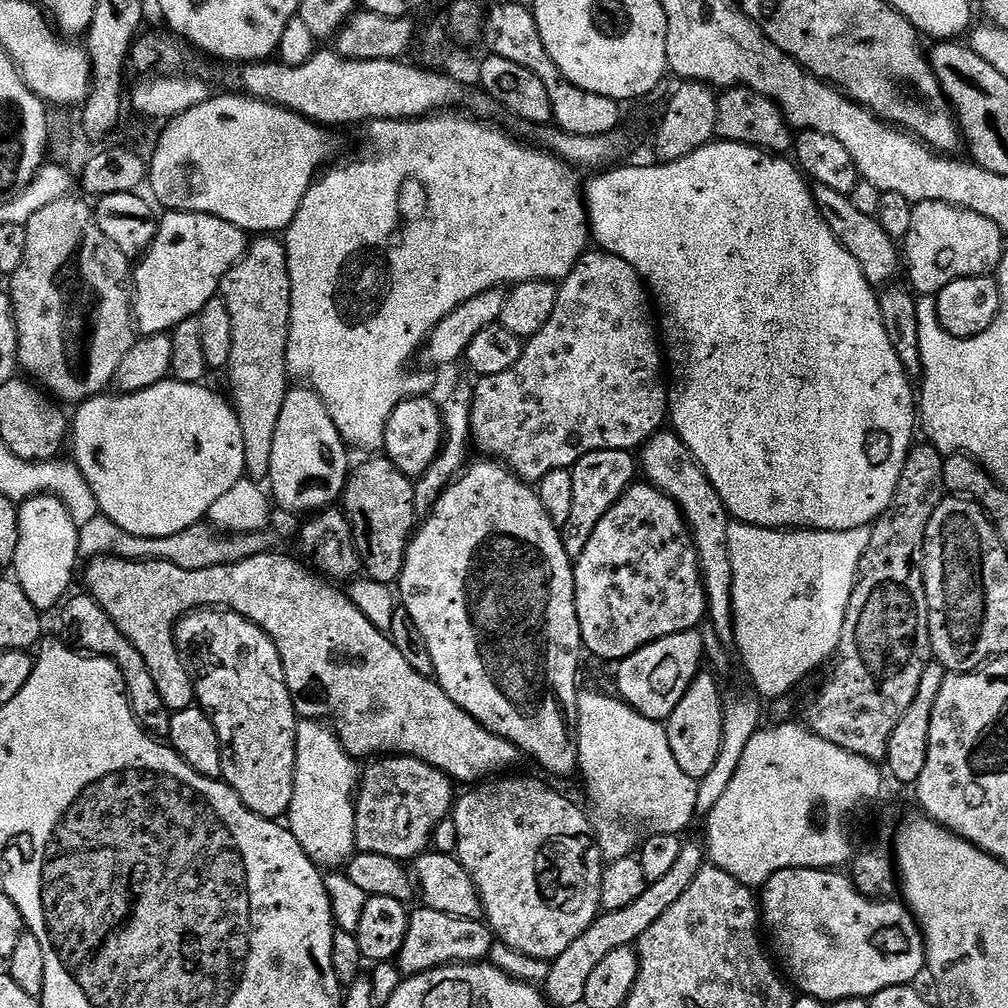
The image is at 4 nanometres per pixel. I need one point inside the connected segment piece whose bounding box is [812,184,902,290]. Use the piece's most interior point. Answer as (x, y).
(861, 235)

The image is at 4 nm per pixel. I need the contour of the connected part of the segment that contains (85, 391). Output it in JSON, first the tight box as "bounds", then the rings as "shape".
{"bounds":[10,194,138,406],"shape":[[[72,194],[66,196],[60,201],[51,203],[50,206],[43,207],[42,210],[38,210],[38,214],[34,214],[34,218],[30,218],[30,222],[26,226],[25,257],[22,258],[18,270],[10,276],[12,311],[16,313],[16,329],[20,335],[18,338],[19,367],[23,371],[25,368],[29,372],[27,375],[33,381],[43,385],[57,401],[63,402],[65,405],[72,404],[71,406],[79,405],[85,400],[92,399],[93,396],[101,395],[111,385],[114,374],[118,370],[119,364],[122,363],[122,358],[126,358],[126,354],[132,349],[132,343],[138,338],[132,318],[132,294],[134,291],[132,274],[134,268],[130,263],[130,257],[122,254],[122,250],[118,250],[118,246],[114,246],[114,242],[110,242],[110,238],[106,238],[106,234],[102,234],[102,230],[98,230],[93,205],[87,199],[75,200],[75,198],[76,196]]]}

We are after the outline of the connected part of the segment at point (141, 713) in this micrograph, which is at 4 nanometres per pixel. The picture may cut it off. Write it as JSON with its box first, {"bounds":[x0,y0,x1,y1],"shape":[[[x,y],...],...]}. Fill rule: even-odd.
{"bounds":[59,594,172,738],"shape":[[[87,594],[81,596],[69,595],[59,605],[60,612],[60,636],[59,639],[73,650],[79,650],[90,656],[107,656],[118,666],[118,670],[124,679],[124,685],[128,691],[128,703],[132,706],[132,713],[136,721],[150,736],[166,738],[170,734],[170,718],[172,711],[162,702],[162,694],[158,694],[158,685],[154,682],[154,674],[146,666],[142,654],[134,650],[134,642],[118,630],[116,623],[102,610],[102,606]]]}

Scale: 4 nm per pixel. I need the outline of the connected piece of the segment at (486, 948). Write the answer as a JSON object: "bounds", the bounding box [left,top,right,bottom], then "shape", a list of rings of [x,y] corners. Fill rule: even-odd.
{"bounds":[394,906,494,977],"shape":[[[423,906],[417,907],[417,912],[413,911],[408,917],[408,925],[406,926],[406,940],[402,942],[402,948],[400,953],[396,955],[394,964],[395,967],[398,966],[404,971],[403,975],[405,977],[417,976],[423,972],[429,972],[435,968],[442,968],[446,964],[471,964],[473,962],[484,962],[489,959],[492,955],[492,946],[494,943],[494,933],[491,928],[488,927],[487,923],[483,919],[471,920],[470,918],[458,918],[457,916],[451,916],[450,914],[442,914],[438,910],[433,908],[425,908]]]}

